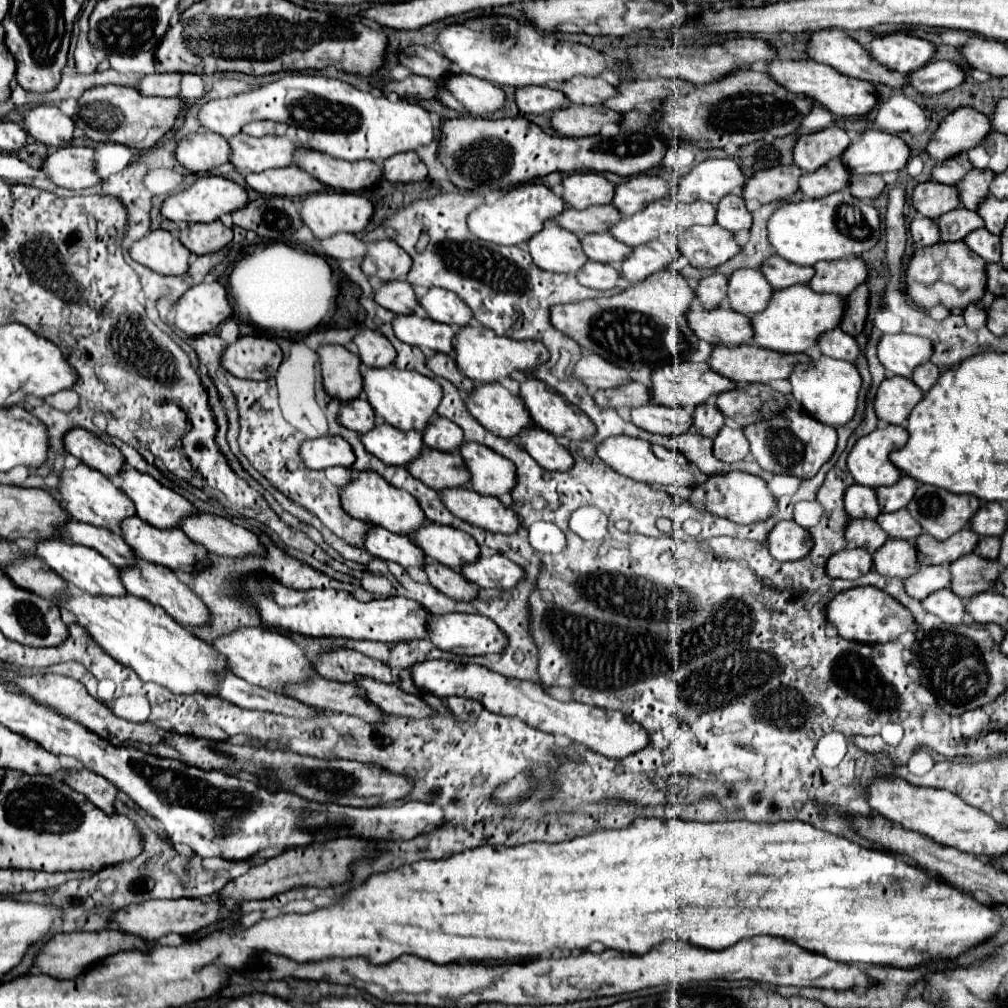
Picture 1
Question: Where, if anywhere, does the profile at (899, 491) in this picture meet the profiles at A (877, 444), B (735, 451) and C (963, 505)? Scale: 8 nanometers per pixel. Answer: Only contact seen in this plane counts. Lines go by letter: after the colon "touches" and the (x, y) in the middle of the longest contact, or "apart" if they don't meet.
A: touches (891, 484)
B: apart
C: touches (913, 496)

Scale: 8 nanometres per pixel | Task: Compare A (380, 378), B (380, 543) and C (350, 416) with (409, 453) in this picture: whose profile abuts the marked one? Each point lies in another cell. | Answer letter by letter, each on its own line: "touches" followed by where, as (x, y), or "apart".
A: touches (398, 428)
B: apart
C: touches (372, 429)

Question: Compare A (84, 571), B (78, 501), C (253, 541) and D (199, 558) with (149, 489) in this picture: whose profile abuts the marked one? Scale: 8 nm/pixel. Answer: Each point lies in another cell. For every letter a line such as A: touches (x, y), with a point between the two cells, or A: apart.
A: apart
B: touches (129, 500)
C: touches (188, 517)
D: touches (155, 526)

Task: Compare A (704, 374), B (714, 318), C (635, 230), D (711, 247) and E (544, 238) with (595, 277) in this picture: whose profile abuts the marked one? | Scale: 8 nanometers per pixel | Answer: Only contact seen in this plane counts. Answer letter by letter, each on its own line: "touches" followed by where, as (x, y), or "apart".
A: apart
B: apart
C: apart
D: apart
E: touches (581, 267)

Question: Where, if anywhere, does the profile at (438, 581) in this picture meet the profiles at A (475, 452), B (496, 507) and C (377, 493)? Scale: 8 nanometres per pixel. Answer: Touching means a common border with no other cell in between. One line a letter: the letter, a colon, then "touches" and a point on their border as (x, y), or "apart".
A: apart
B: apart
C: apart

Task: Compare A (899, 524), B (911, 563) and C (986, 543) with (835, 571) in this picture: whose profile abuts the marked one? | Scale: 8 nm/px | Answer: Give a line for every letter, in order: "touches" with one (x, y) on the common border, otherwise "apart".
A: apart
B: touches (872, 560)
C: apart

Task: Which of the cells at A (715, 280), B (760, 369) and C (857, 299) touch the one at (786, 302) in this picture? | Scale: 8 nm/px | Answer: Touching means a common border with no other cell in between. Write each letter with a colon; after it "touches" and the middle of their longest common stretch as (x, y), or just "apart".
A: apart
B: touches (770, 349)
C: touches (843, 312)

